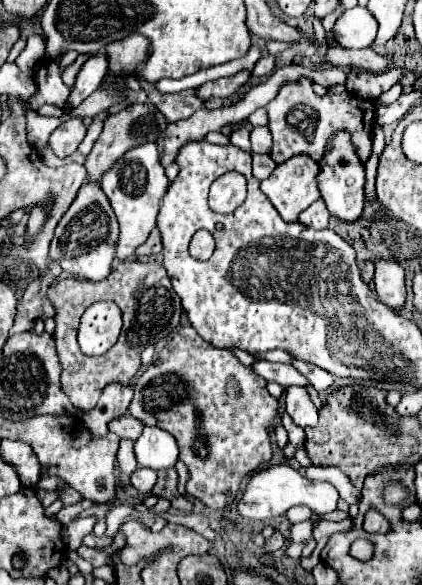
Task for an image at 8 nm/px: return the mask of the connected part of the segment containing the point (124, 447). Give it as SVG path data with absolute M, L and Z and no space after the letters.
M121 439L119 451L117 451L117 463L119 469L125 475L131 475L137 469L137 461L135 461L135 453L133 453L133 441L131 439Z

